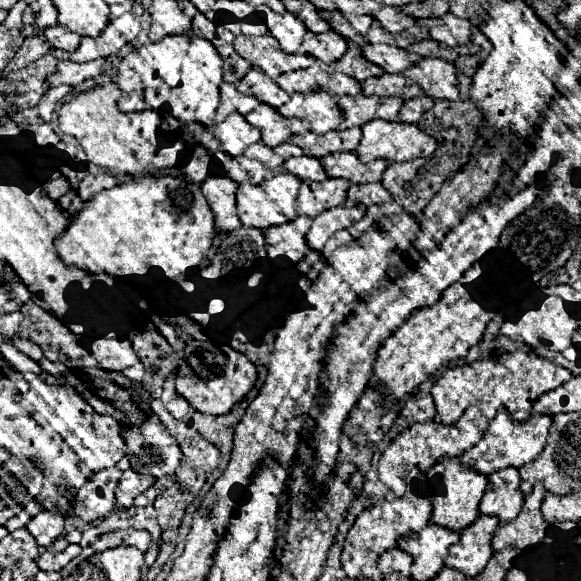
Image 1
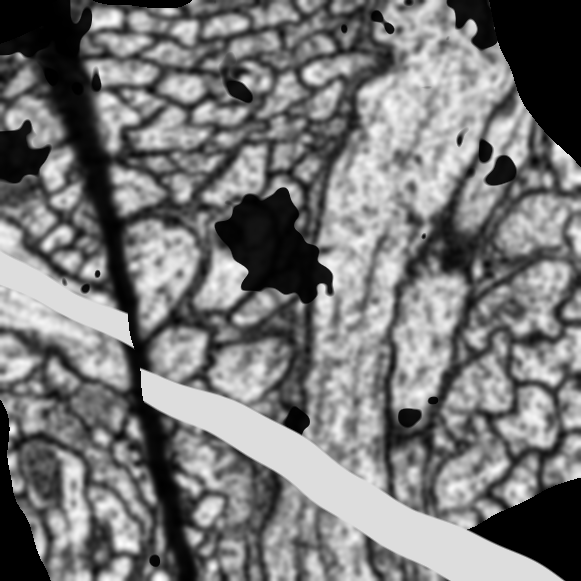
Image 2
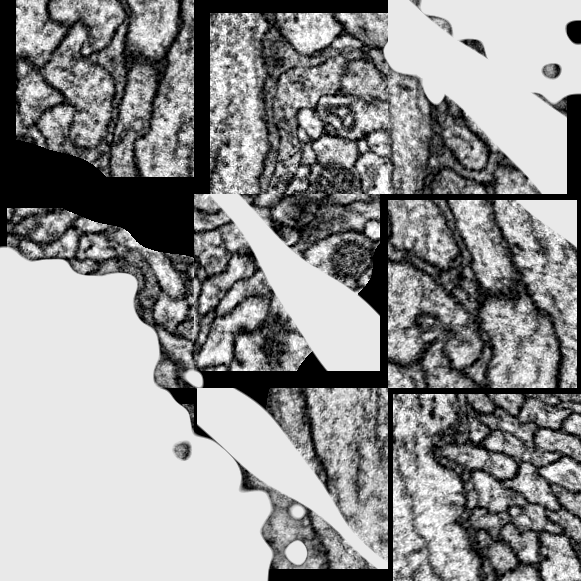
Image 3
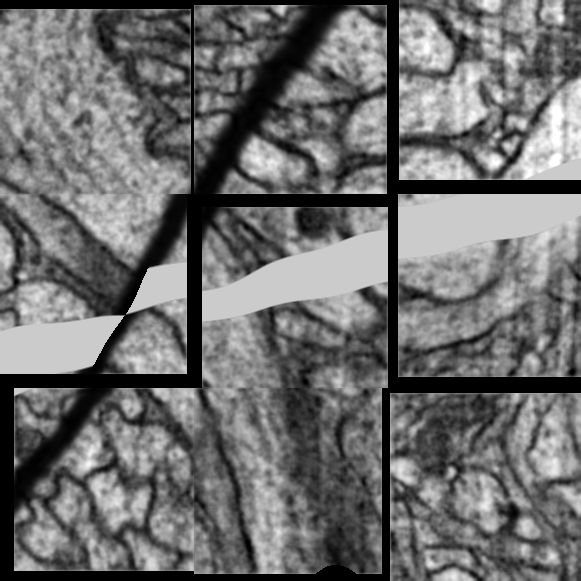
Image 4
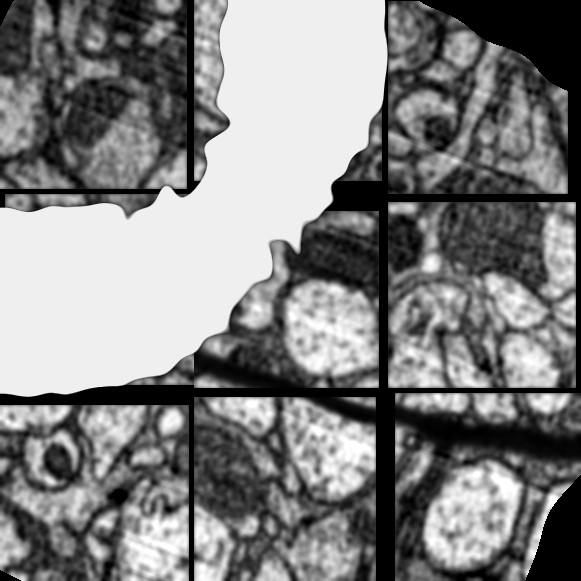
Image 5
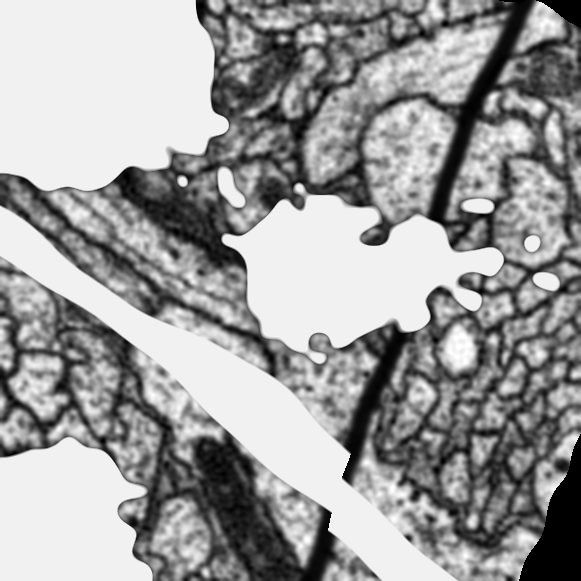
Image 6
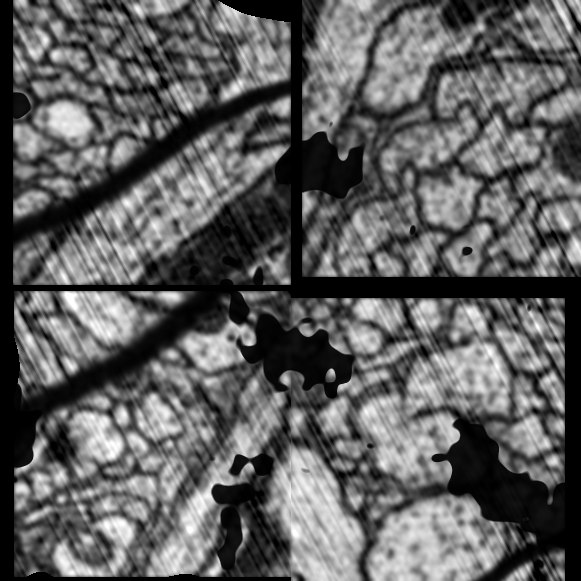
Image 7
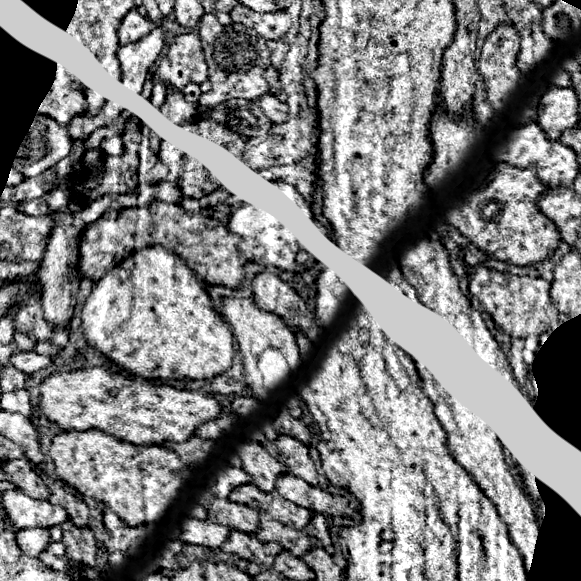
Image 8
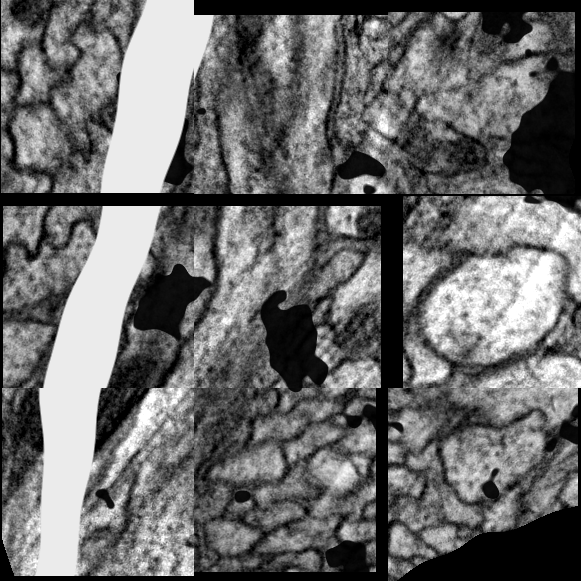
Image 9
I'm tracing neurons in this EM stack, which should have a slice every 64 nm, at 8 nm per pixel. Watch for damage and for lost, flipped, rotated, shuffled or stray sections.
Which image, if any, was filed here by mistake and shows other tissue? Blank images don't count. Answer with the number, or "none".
5

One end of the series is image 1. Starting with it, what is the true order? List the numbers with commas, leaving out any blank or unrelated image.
1, 9, 7, 6, 4, 2, 3, 8

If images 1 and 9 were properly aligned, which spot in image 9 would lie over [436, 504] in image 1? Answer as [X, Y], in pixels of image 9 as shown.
[52, 128]

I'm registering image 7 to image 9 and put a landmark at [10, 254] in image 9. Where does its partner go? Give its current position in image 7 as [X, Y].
[523, 114]

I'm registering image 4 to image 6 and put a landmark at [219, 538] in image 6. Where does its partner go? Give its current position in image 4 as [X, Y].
[58, 275]

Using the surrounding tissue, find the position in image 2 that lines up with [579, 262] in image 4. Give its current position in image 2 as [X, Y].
[35, 362]

